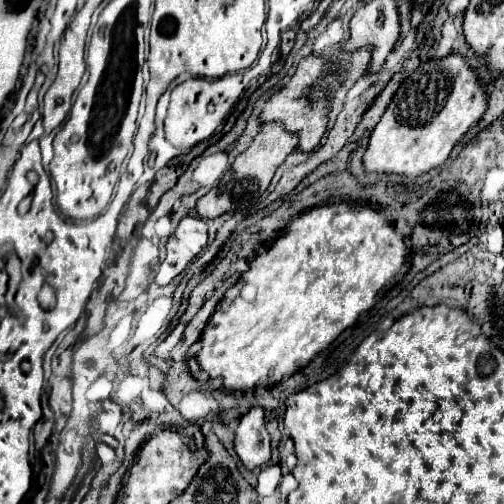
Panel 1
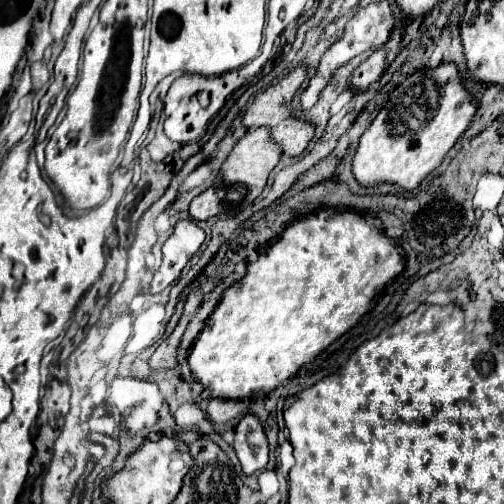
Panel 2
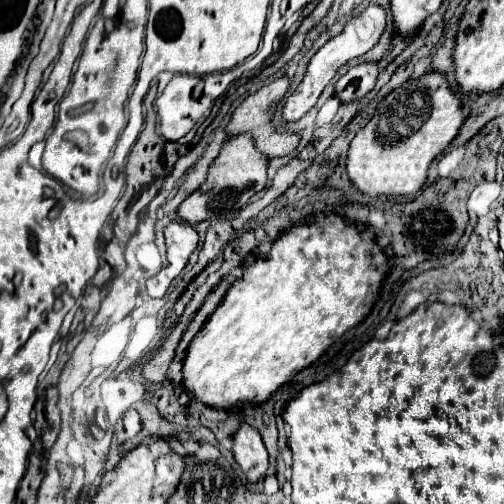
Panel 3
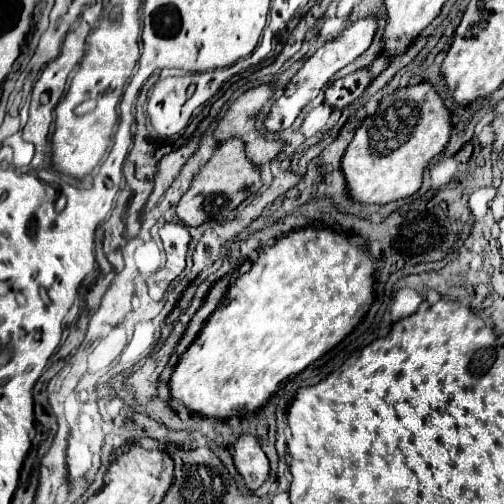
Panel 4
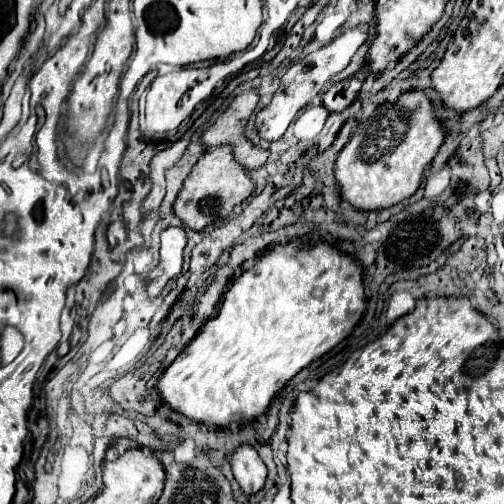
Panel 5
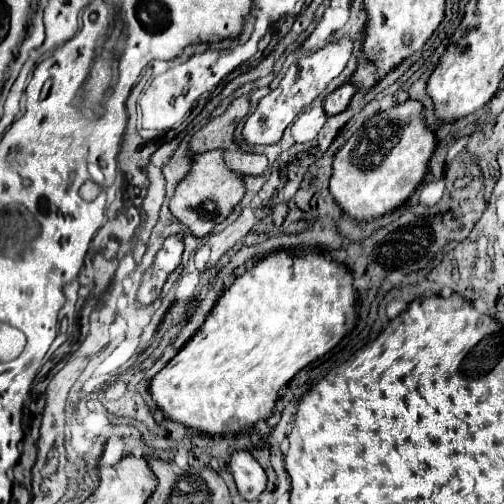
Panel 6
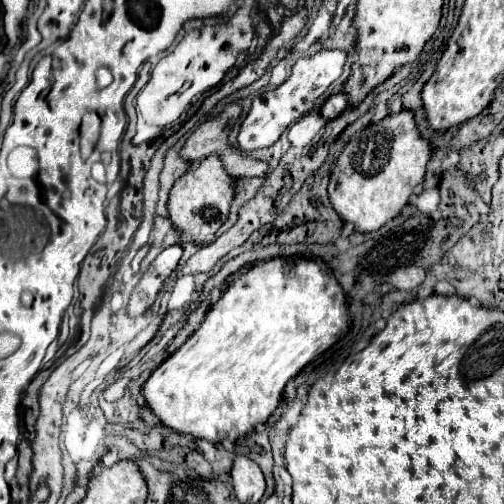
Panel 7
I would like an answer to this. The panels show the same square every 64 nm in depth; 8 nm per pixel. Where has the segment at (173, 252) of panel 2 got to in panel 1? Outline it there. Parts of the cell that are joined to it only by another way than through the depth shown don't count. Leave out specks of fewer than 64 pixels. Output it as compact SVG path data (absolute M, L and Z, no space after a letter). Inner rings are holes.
M194 216L182 218L176 232L166 242L166 258L160 264L154 282L158 286L168 286L190 264L190 260L206 246L206 242L208 242L206 224Z

